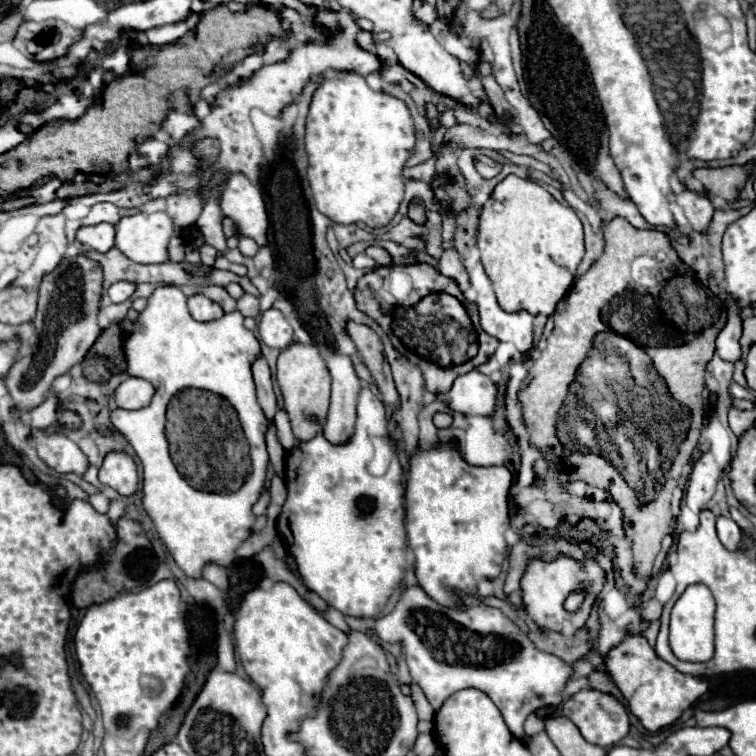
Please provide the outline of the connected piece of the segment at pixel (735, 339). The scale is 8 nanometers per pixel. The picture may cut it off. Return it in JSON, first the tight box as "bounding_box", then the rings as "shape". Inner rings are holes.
{"bounding_box":[717,300,741,362],"shape":[[[727,300],[727,310],[729,310],[729,322],[717,336],[717,354],[725,362],[737,362],[741,358],[741,346],[739,346],[741,318],[733,312],[733,308],[729,306],[729,300]]]}

